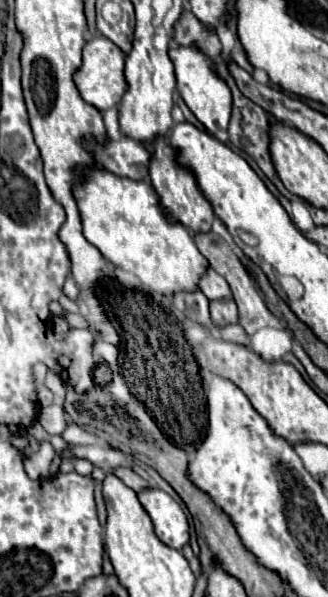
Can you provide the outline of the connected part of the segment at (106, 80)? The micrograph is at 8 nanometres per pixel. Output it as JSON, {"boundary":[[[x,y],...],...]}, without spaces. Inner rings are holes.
{"boundary":[[[95,35],[93,39],[87,41],[83,49],[83,65],[75,75],[77,89],[81,91],[81,97],[95,105],[99,111],[107,111],[115,105],[119,105],[123,93],[127,91],[127,81],[125,81],[125,53],[109,39],[103,35]]]}

